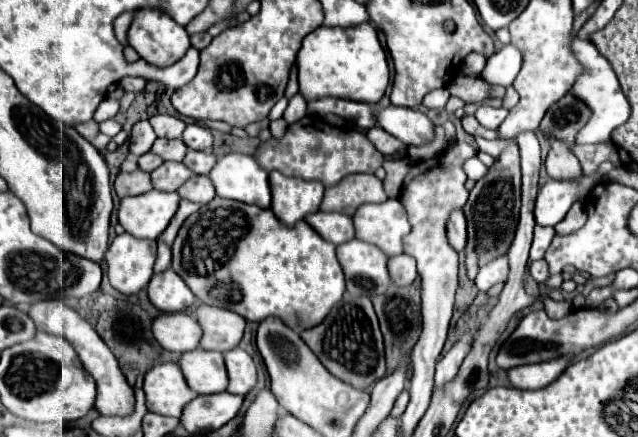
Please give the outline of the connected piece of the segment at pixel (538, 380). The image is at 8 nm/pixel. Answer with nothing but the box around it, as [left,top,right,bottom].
[509,358,569,390]

